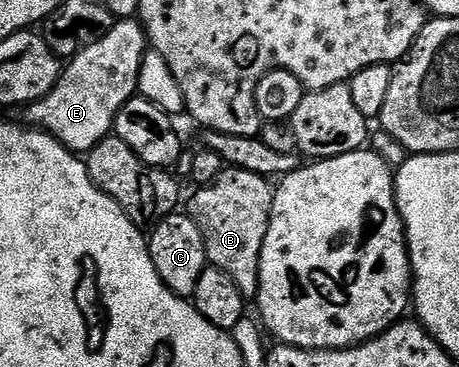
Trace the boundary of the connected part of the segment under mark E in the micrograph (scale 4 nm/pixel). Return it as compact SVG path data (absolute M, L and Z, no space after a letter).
M134 17L118 19L112 30L104 33L104 37L86 44L73 59L63 66L56 85L45 99L38 99L25 108L25 122L31 127L37 127L39 131L46 131L52 137L56 137L70 151L89 153L101 139L107 138L113 132L118 110L129 99L138 95L140 61L146 50L148 50L148 40L146 30L142 28L141 22Z

